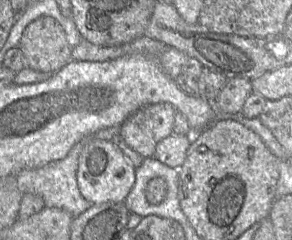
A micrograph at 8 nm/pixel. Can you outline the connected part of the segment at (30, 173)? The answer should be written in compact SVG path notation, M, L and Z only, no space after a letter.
M79 142L64 159L50 162L40 168L20 171L16 175L20 192L38 195L43 198L45 207L63 209L73 218L87 211L93 204L82 196L77 182L78 162L82 149L83 142Z

